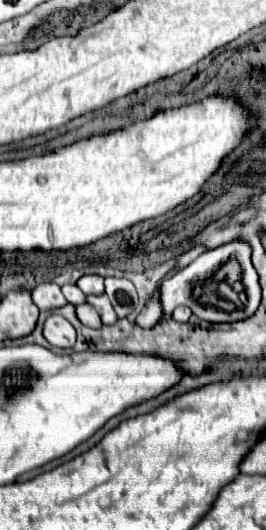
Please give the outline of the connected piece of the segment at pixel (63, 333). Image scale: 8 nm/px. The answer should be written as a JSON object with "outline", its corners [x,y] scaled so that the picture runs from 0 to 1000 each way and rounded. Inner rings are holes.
{"outline":[[[195,592],[173,600],[165,608],[165,623],[158,623],[165,638],[188,645],[188,653],[211,653],[211,657],[271,657],[278,653],[278,642],[286,642],[286,623],[278,615],[218,596],[218,592]]]}

